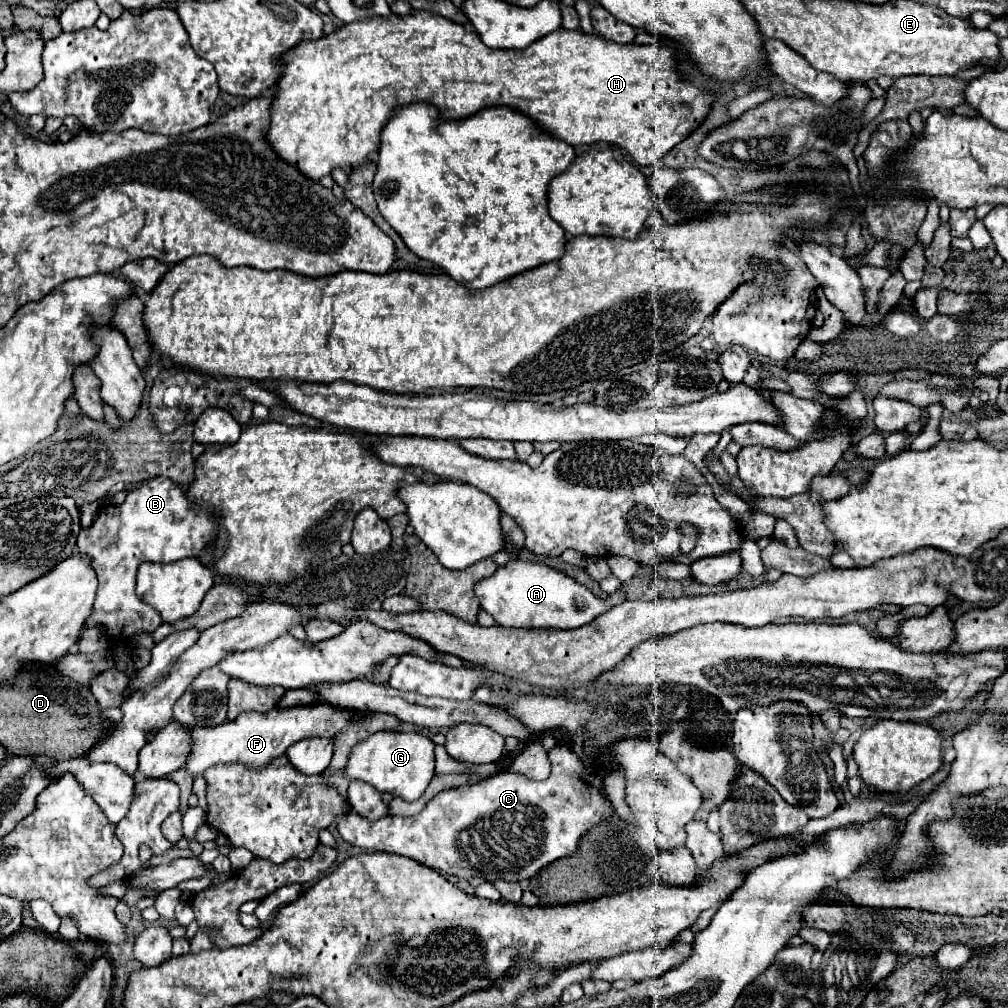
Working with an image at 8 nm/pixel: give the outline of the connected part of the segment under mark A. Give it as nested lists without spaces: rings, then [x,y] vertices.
[[[518,559],[498,567],[492,577],[478,581],[474,585],[474,593],[480,599],[482,609],[490,613],[498,625],[526,629],[578,629],[608,611],[608,607],[614,607],[626,599],[620,589],[606,599],[600,599],[588,587],[544,563]]]

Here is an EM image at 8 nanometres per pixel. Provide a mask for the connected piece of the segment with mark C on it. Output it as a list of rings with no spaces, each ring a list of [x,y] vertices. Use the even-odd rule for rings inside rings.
[[[568,745],[552,747],[548,751],[548,759],[552,765],[552,773],[544,781],[534,781],[514,771],[500,771],[474,785],[462,785],[456,789],[440,791],[436,797],[432,797],[426,803],[424,811],[414,817],[386,815],[376,821],[368,821],[362,815],[352,813],[338,821],[338,831],[350,845],[356,845],[360,849],[404,855],[430,869],[442,869],[450,875],[458,875],[464,879],[470,877],[484,877],[488,881],[530,879],[540,869],[544,869],[546,863],[554,863],[554,859],[564,859],[574,855],[580,837],[594,825],[600,825],[600,821],[610,819],[610,815],[614,813],[604,785],[606,769],[582,763],[582,759]]]

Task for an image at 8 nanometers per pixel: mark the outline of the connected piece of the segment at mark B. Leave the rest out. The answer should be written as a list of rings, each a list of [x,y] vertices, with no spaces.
[[[168,477],[148,479],[138,489],[130,491],[122,505],[108,505],[104,509],[100,509],[96,521],[88,529],[82,529],[78,535],[78,551],[92,557],[92,565],[94,565],[94,569],[98,573],[98,581],[100,581],[94,611],[86,621],[86,627],[102,625],[114,643],[118,643],[138,631],[152,633],[162,623],[162,619],[152,607],[144,605],[134,591],[138,565],[144,561],[172,563],[172,561],[178,561],[184,557],[196,557],[204,545],[212,543],[214,535],[216,535],[216,521],[208,515],[208,509],[204,505],[192,505],[186,499],[186,491],[176,487],[176,483],[172,483]]]

